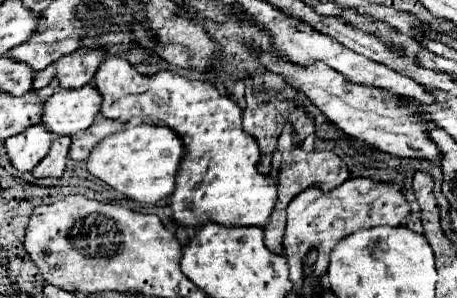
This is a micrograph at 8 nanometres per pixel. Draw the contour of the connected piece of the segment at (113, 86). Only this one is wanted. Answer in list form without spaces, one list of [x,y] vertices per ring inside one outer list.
[[[109,57],[99,65],[95,73],[95,87],[103,97],[101,103],[103,117],[127,123],[133,117],[155,115],[159,117],[159,121],[163,121],[169,129],[173,129],[181,137],[185,145],[185,153],[177,171],[175,191],[169,199],[175,223],[183,227],[203,227],[205,223],[219,223],[225,227],[241,227],[241,225],[265,227],[267,225],[269,215],[277,201],[275,171],[271,173],[271,177],[263,177],[261,173],[257,173],[257,161],[259,161],[257,141],[253,141],[253,137],[249,137],[241,129],[241,109],[231,97],[221,95],[217,87],[213,87],[211,83],[189,81],[171,71],[159,71],[157,75],[151,77],[139,75],[125,59],[119,57]]]

